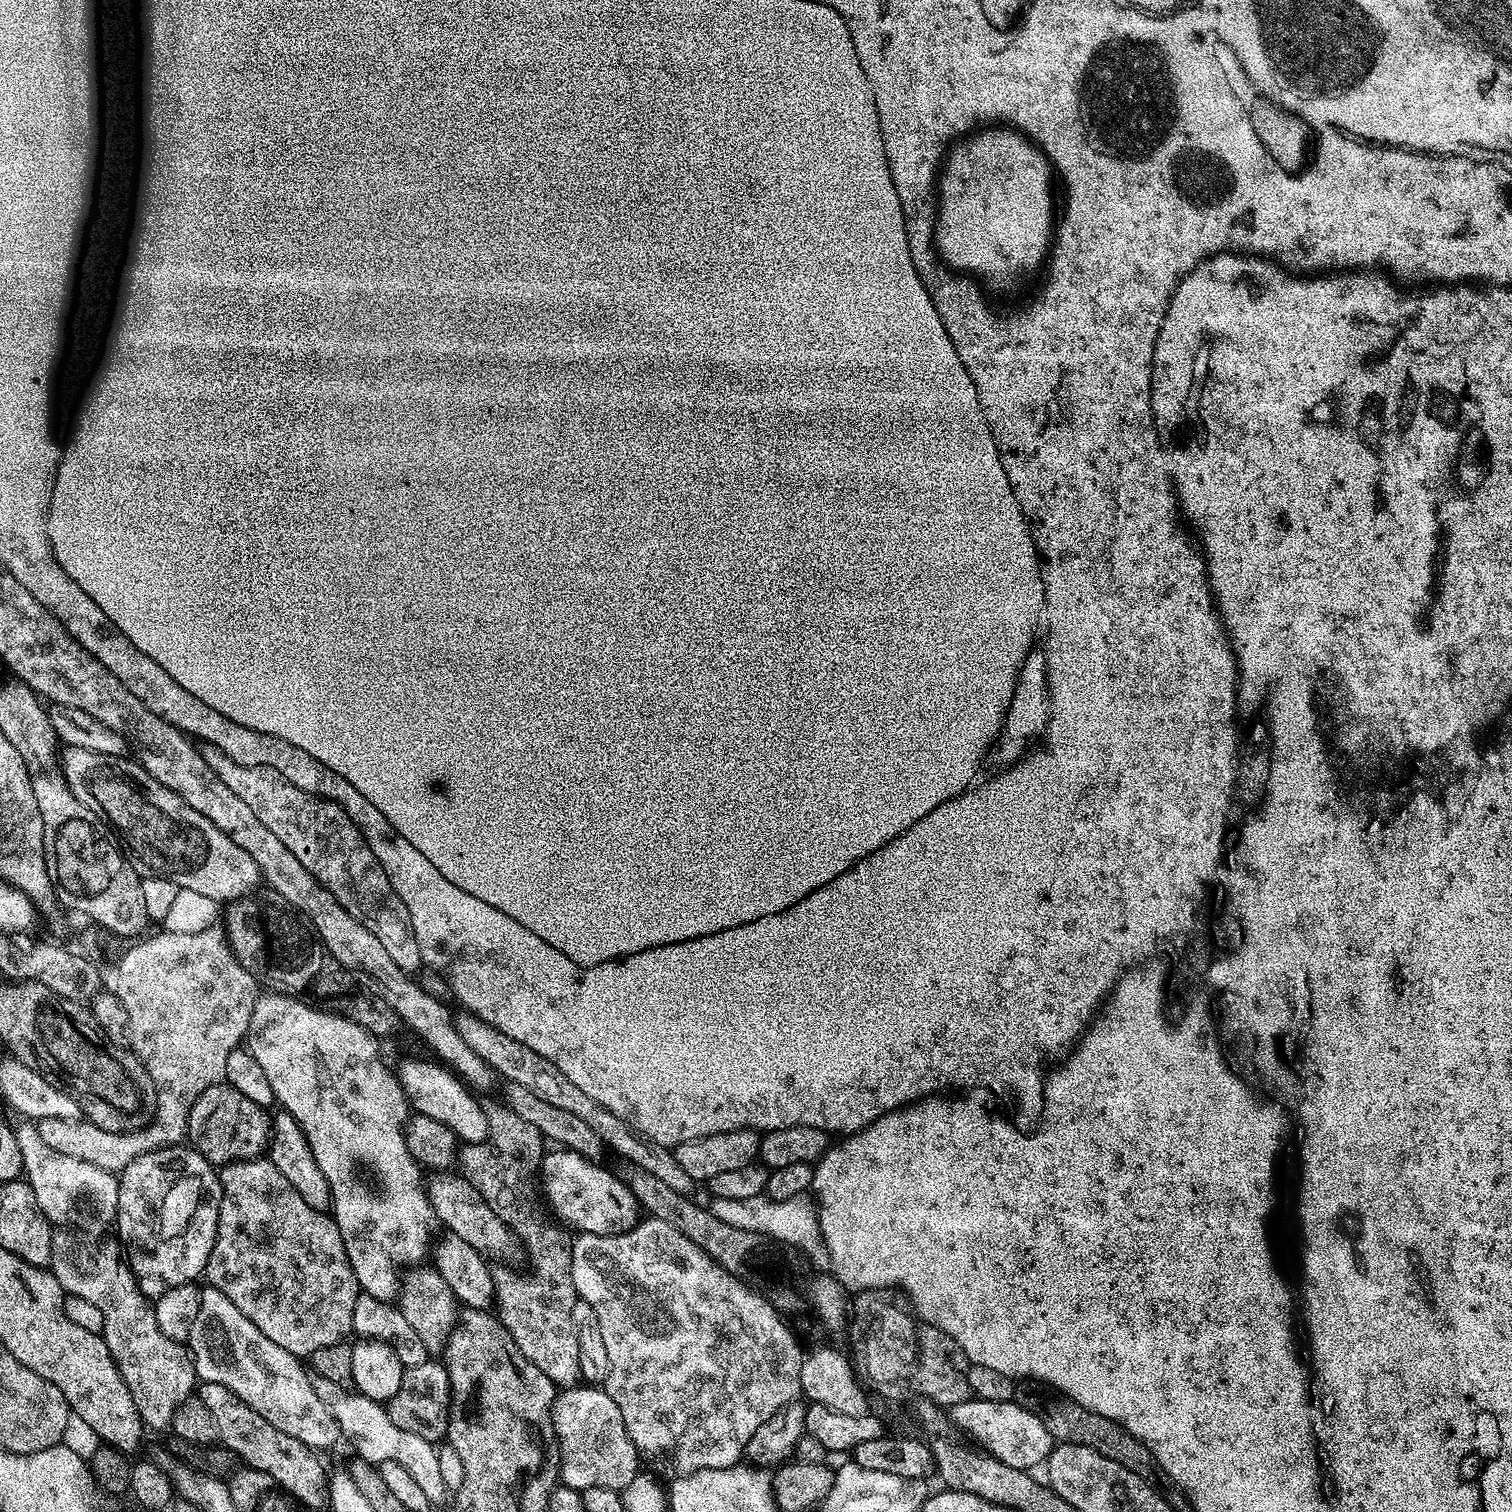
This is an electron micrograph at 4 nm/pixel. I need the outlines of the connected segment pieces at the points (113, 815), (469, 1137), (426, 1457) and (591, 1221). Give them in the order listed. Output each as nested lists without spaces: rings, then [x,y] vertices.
[[[65,747],[58,756],[60,770],[64,775],[65,782],[70,788],[70,794],[74,794],[74,798],[78,798],[78,802],[82,802],[82,806],[86,806],[89,810],[94,810],[94,814],[98,814],[100,819],[107,823],[109,829],[114,833],[120,849],[124,852],[124,857],[130,862],[130,866],[134,866],[134,870],[140,877],[166,879],[169,882],[176,883],[179,888],[194,890],[197,894],[202,894],[205,898],[214,898],[218,902],[225,902],[224,900],[228,900],[227,902],[239,902],[251,897],[255,893],[252,891],[262,884],[261,870],[255,864],[254,858],[246,850],[242,850],[242,847],[238,846],[237,843],[232,842],[231,838],[220,830],[218,826],[214,826],[214,823],[210,822],[209,818],[204,818],[202,814],[198,814],[197,810],[188,806],[178,794],[172,792],[172,790],[168,790],[166,786],[156,781],[135,759],[128,759],[129,757],[127,755],[111,756],[110,754],[94,754],[94,750],[69,747]]]
[[[404,1060],[400,1064],[398,1079],[400,1088],[408,1097],[408,1103],[413,1113],[434,1118],[434,1122],[442,1122],[442,1126],[448,1126],[456,1135],[457,1141],[469,1144],[483,1144],[490,1135],[488,1113],[485,1105],[475,1100],[467,1084],[457,1076],[451,1068],[428,1060]]]
[[[317,1375],[312,1376],[312,1385],[334,1422],[340,1427],[341,1437],[349,1436],[353,1440],[352,1448],[359,1459],[377,1466],[382,1462],[398,1462],[398,1466],[403,1466],[418,1481],[418,1486],[422,1486],[429,1505],[436,1506],[443,1502],[444,1468],[440,1465],[437,1445],[433,1441],[418,1438],[418,1434],[410,1434],[410,1430],[394,1426],[394,1422],[390,1422],[388,1417],[387,1407],[381,1401],[366,1398],[345,1385],[335,1384]]]
[[[557,1147],[545,1151],[538,1180],[547,1207],[561,1225],[577,1228],[575,1231],[580,1234],[589,1232],[599,1236],[617,1236],[633,1228],[641,1219],[642,1209],[636,1203],[631,1187],[601,1166],[601,1163],[588,1160],[577,1152]]]

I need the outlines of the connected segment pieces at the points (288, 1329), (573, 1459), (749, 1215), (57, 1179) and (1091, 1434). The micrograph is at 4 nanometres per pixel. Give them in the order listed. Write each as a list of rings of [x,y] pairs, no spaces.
[[[267,1158],[235,1160],[219,1169],[220,1209],[214,1250],[204,1267],[204,1276],[217,1288],[270,1342],[282,1346],[290,1354],[311,1358],[316,1350],[336,1343],[345,1343],[352,1332],[354,1302],[362,1295],[360,1284],[346,1258],[342,1234],[328,1212],[319,1212],[286,1182],[278,1166]]]
[[[573,1386],[563,1389],[557,1395],[556,1400],[552,1404],[552,1424],[556,1427],[556,1443],[558,1445],[559,1455],[562,1457],[560,1462],[559,1479],[566,1486],[576,1488],[580,1493],[585,1492],[590,1486],[606,1486],[607,1488],[615,1488],[622,1490],[626,1486],[630,1486],[630,1482],[634,1482],[634,1478],[641,1471],[642,1461],[636,1454],[636,1447],[630,1438],[630,1434],[626,1430],[626,1422],[622,1422],[622,1410],[618,1410],[618,1406],[614,1406],[614,1398],[610,1398],[610,1394],[600,1386]]]
[[[762,1195],[745,1200],[713,1199],[711,1203],[710,1211],[714,1218],[722,1218],[722,1222],[730,1226],[738,1226],[738,1230],[750,1230],[768,1236],[780,1244],[787,1244],[807,1259],[809,1256],[814,1267],[824,1268],[820,1270],[831,1269],[830,1254],[826,1250],[826,1242],[820,1229],[820,1213],[816,1211],[815,1203],[807,1195],[788,1198],[785,1201],[769,1200],[766,1195]]]
[[[21,1119],[13,1129],[15,1141],[22,1153],[23,1175],[38,1201],[38,1206],[53,1227],[76,1228],[86,1232],[100,1232],[116,1221],[119,1179],[115,1173],[82,1162],[68,1154],[53,1150],[43,1141],[35,1120]]]
[[[1021,1380],[1015,1385],[1015,1403],[1021,1404],[1051,1434],[1056,1444],[1073,1444],[1074,1446],[1090,1446],[1090,1450],[1098,1450],[1106,1458],[1118,1462],[1118,1466],[1126,1466],[1126,1470],[1134,1470],[1138,1478],[1148,1481],[1153,1486],[1165,1483],[1164,1472],[1156,1464],[1154,1454],[1134,1434],[1126,1431],[1121,1424],[1110,1418],[1102,1418],[1102,1414],[1094,1414],[1094,1410],[1086,1410],[1078,1406],[1070,1397],[1062,1395],[1054,1388],[1035,1380]]]

